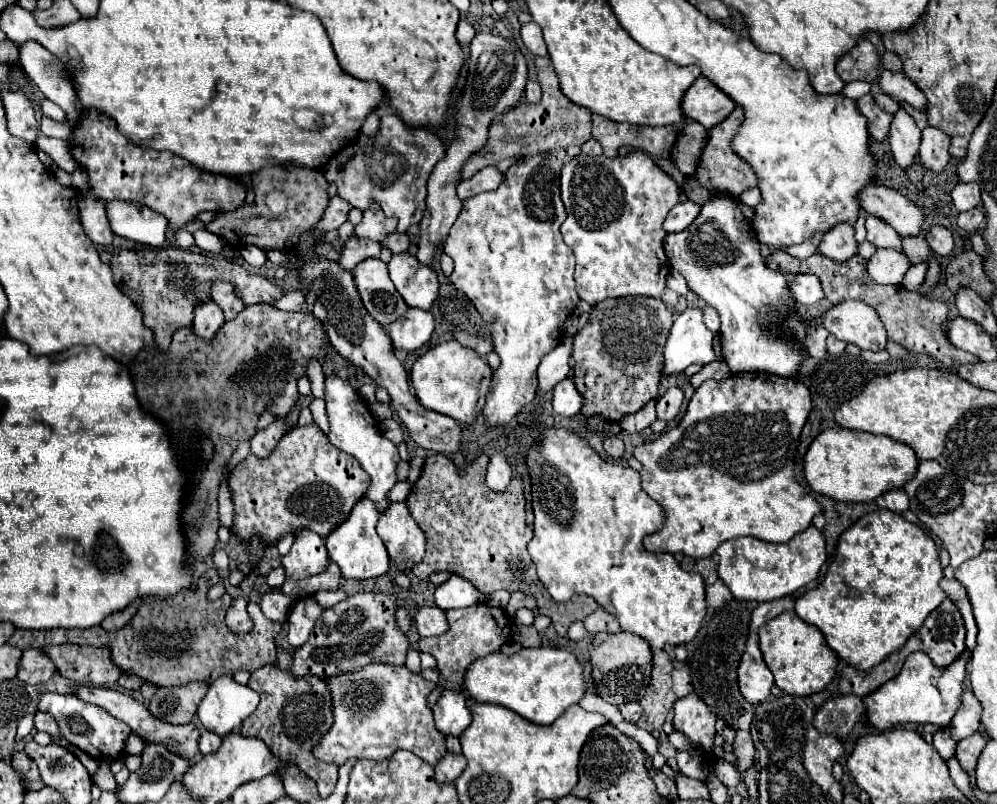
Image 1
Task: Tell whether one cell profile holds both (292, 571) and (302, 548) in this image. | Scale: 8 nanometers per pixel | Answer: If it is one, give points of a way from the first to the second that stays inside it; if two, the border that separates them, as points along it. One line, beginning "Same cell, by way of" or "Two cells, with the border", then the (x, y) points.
Same cell, by way of (302, 566)

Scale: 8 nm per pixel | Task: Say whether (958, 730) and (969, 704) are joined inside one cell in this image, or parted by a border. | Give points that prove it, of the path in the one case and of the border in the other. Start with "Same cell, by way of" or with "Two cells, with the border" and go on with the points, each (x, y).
Same cell, by way of (968, 718)

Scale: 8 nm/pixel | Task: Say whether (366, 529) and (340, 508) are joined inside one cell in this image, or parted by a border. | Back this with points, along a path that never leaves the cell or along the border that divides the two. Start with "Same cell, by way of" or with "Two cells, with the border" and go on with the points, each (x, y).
Two cells, with the border (323, 537), (326, 537), (334, 528), (343, 524), (344, 520), (348, 519), (356, 502), (365, 495)

